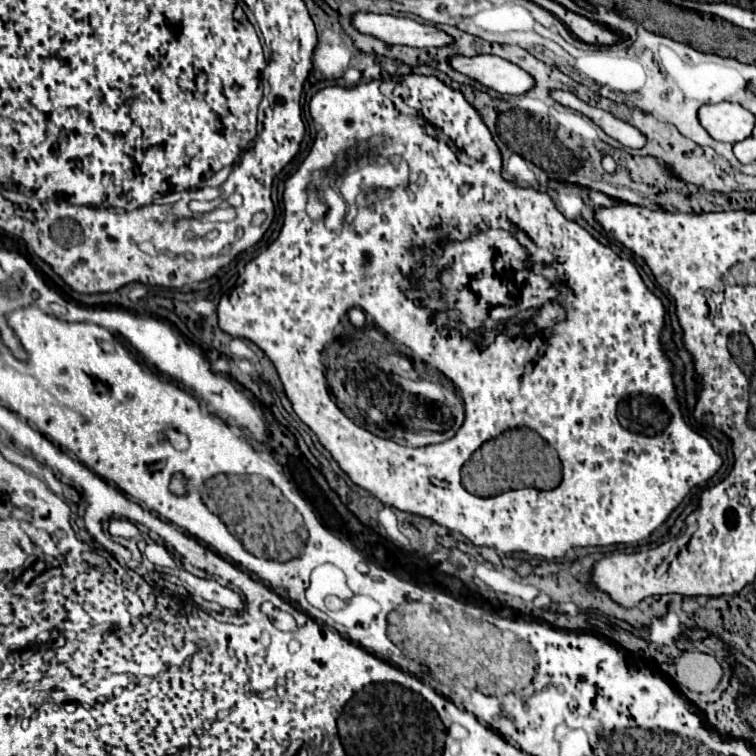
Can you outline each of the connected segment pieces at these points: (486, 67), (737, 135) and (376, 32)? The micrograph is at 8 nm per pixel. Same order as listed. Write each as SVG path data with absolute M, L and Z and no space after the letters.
M452 55L448 59L448 65L466 75L472 81L478 81L480 85L494 89L496 93L510 93L520 95L532 89L534 81L532 77L512 65L510 61L504 61L496 55L480 55L480 57L464 57L464 55Z
M740 103L702 105L698 121L712 139L726 143L744 141L754 127L754 115Z
M356 11L352 13L352 25L356 31L364 35L388 41L388 45L408 45L424 49L424 47L440 47L452 41L444 31L436 29L434 25L422 25L410 17L396 17L390 13L378 15Z

